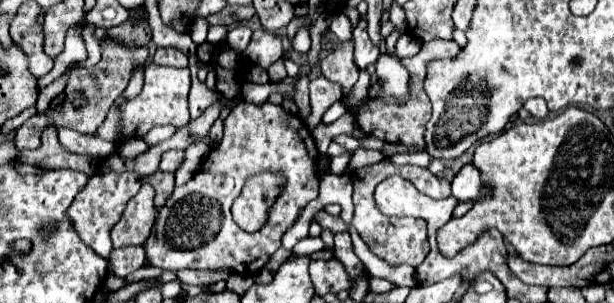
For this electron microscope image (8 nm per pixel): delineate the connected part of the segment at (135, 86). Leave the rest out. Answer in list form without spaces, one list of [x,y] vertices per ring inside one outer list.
[[[137,65],[135,67],[135,73],[131,77],[131,83],[129,83],[127,91],[123,93],[123,97],[133,99],[133,97],[137,97],[141,93],[141,89],[143,89],[143,69],[145,69],[145,65]]]

